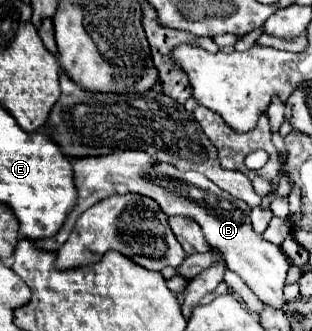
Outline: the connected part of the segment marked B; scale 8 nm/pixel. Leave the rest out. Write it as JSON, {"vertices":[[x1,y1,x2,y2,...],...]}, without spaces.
{"vertices":[[139,149,115,151,109,155,101,155,101,157,75,157,71,159,71,163,73,163,75,189,77,189,77,203,75,203,75,209,69,211,67,221,57,231,57,235,51,239,39,241,43,249,53,249,53,251,59,249,67,241,69,233,73,231,73,225,79,219,79,215,91,205,95,205,97,201,101,201,103,197,113,195,113,193,125,193,125,191,139,193,139,195,155,199,167,215,181,215,181,217,187,217,199,223,207,243,223,255,227,267,235,271,263,303,269,303,281,309,281,305,285,303,283,285,287,279,289,263,285,261,277,245,269,243,263,237,263,233,257,233,253,229,251,219,249,219,251,207,245,205,245,201,235,199,223,189,217,189,217,185,213,185,201,173,179,171,179,169,173,169,173,165,153,163,149,153,139,151]]}

